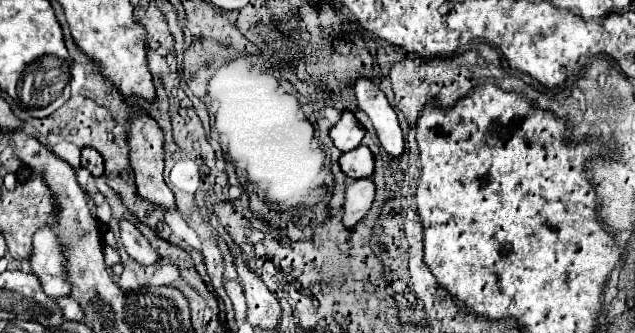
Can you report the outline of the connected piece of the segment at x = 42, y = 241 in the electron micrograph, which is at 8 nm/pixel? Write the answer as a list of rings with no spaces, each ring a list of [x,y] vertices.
[[[41,228],[33,238],[31,266],[49,296],[71,296],[71,284],[65,280],[65,260],[59,236],[51,228]]]

